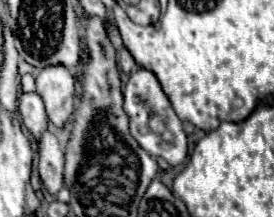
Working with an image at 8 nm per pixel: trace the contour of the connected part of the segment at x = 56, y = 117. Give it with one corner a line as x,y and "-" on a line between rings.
48,66
36,76
36,92
44,100
48,122
62,130
74,112
76,78
64,66

